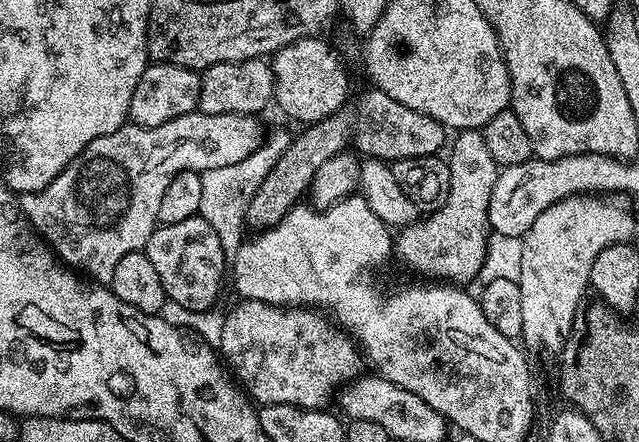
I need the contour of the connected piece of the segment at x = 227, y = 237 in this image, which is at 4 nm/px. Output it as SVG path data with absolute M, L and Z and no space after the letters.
M277 130L264 139L262 145L237 164L226 165L225 168L207 169L201 172L201 208L198 215L216 232L225 252L227 264L233 265L237 254L245 241L246 216L250 197L259 190L277 160L284 154L291 141L290 133Z

